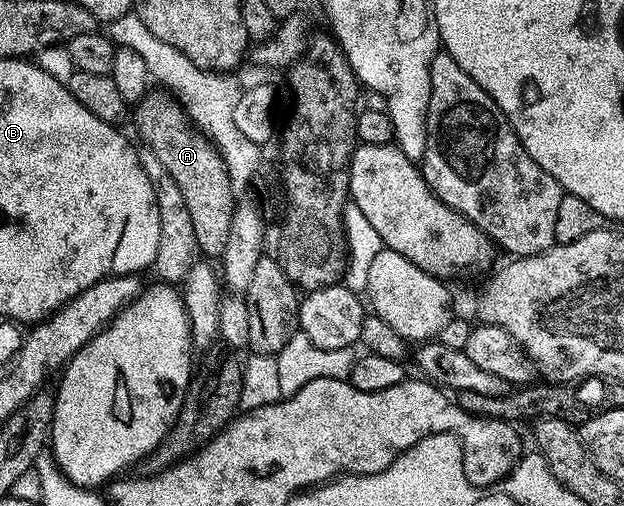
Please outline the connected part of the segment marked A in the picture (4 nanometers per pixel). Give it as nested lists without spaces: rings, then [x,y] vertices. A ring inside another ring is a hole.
[[[150,90],[138,100],[131,120],[137,123],[141,144],[163,162],[163,167],[183,193],[183,202],[191,213],[191,227],[195,229],[198,253],[205,258],[220,258],[227,250],[227,237],[231,235],[231,218],[235,189],[229,177],[229,167],[213,141],[189,119],[185,107],[176,96],[165,90]],[[157,91],[157,92],[156,92]],[[213,256],[213,257],[209,257]]]

